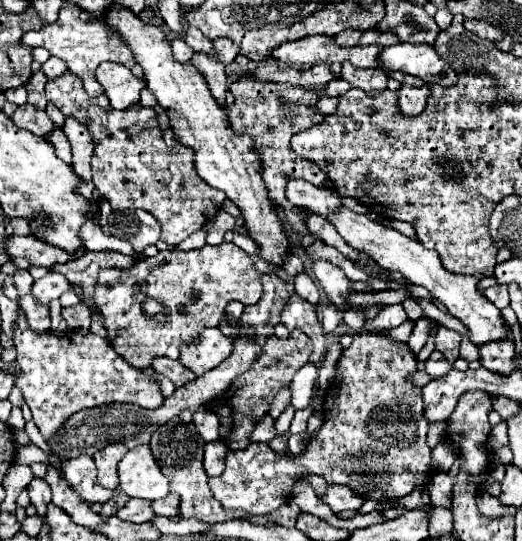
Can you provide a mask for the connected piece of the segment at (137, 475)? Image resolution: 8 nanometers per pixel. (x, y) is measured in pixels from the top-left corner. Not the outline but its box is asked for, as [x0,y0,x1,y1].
[119,445,169,499]

